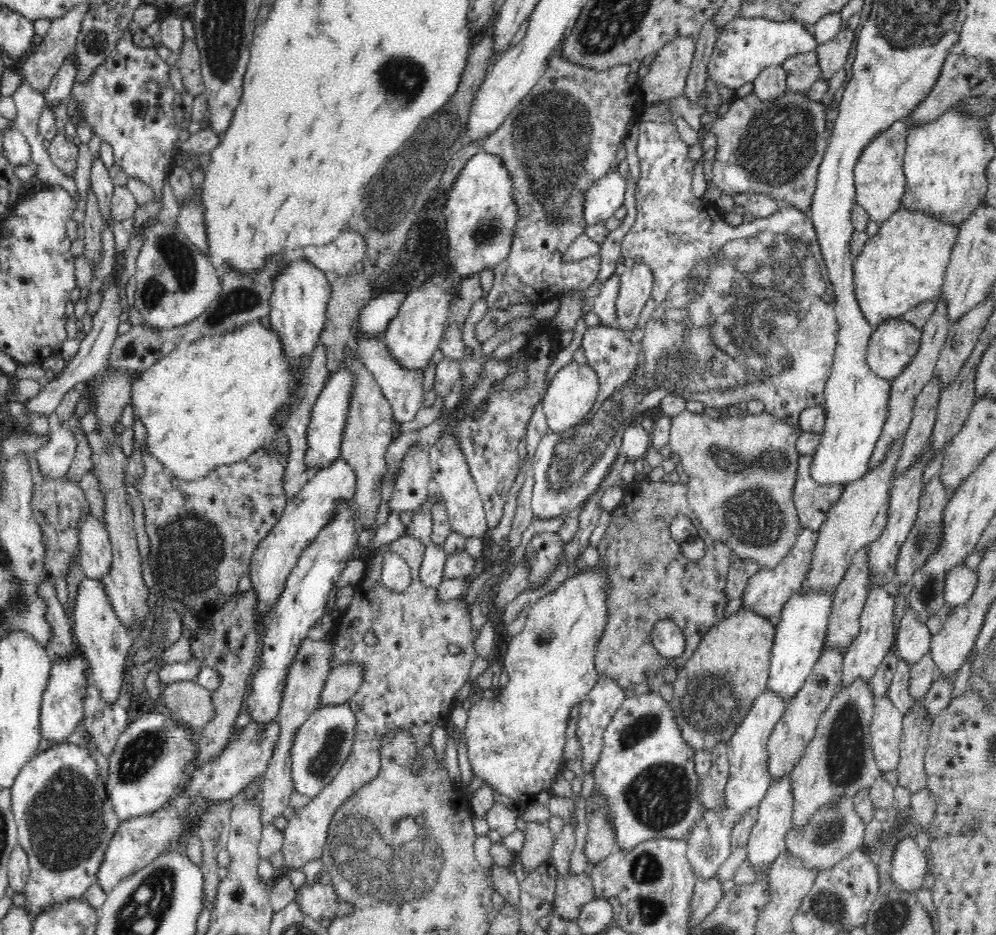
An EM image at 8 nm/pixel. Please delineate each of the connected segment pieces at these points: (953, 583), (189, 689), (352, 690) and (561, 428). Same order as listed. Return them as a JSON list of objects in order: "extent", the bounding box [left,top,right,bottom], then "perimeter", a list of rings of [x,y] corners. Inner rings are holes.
[{"extent":[944,565,978,607],"perimeter":[[[966,565],[954,566],[944,581],[944,599],[946,604],[957,607],[964,604],[974,594],[978,584],[977,572]]]},{"extent":[163,681,212,732],"perimeter":[[[174,681],[163,690],[163,700],[171,712],[200,732],[212,718],[212,693],[192,681]]]},{"extent":[319,664,363,706],"perimeter":[[[340,664],[332,669],[319,696],[321,706],[344,704],[356,694],[363,681],[359,664]]]},{"extent":[542,361,599,433],"perimeter":[[[571,361],[567,366],[560,369],[550,381],[550,385],[543,396],[542,410],[548,422],[548,430],[554,433],[564,433],[572,429],[583,420],[590,412],[599,394],[599,378],[596,372],[585,364],[578,366]]]}]

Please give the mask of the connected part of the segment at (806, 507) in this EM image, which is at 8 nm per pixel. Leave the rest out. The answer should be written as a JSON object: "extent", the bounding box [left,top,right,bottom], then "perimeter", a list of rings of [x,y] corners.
{"extent":[792,455,844,531],"perimeter":[[[799,455],[792,501],[798,511],[801,528],[817,531],[822,526],[828,510],[840,500],[844,485],[820,485],[810,475],[810,466],[812,455]]]}

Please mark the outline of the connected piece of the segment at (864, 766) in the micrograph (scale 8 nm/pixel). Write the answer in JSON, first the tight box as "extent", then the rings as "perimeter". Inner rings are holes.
{"extent":[790,678,882,830],"perimeter":[[[858,678],[850,686],[840,685],[838,692],[832,698],[832,702],[828,704],[826,710],[819,716],[815,734],[812,740],[808,742],[808,746],[804,750],[804,756],[800,758],[800,762],[796,764],[794,771],[790,774],[794,796],[794,812],[791,824],[795,830],[804,829],[813,818],[813,815],[825,805],[838,803],[841,797],[853,797],[854,794],[860,793],[860,790],[870,790],[875,784],[875,779],[882,774],[878,766],[876,766],[876,759],[874,759],[874,753],[872,753],[870,726],[874,705],[875,698],[870,683]]]}

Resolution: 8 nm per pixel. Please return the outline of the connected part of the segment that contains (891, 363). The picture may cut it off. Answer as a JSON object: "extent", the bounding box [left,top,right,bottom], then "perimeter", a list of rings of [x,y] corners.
{"extent":[867,318,921,381],"perimeter":[[[890,318],[873,330],[867,364],[879,378],[892,381],[910,365],[921,344],[921,330]]]}

